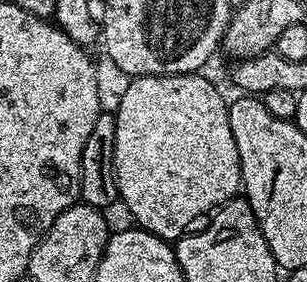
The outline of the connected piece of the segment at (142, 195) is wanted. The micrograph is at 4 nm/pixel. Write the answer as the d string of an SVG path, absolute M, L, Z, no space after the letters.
M202 73L193 74L166 74L165 76L145 76L144 78L131 78L128 86L124 88L123 95L119 98L119 107L113 110L115 123L117 124L117 140L113 148L115 157L115 179L119 189L121 202L127 205L127 210L136 218L138 225L157 235L159 238L168 240L178 240L188 233L190 224L194 218L210 215L212 211L228 202L230 198L236 197L240 193L243 177L239 167L239 157L237 156L237 144L233 140L233 128L229 128L229 116L227 108L228 99L223 99L223 94L207 78L202 78Z

